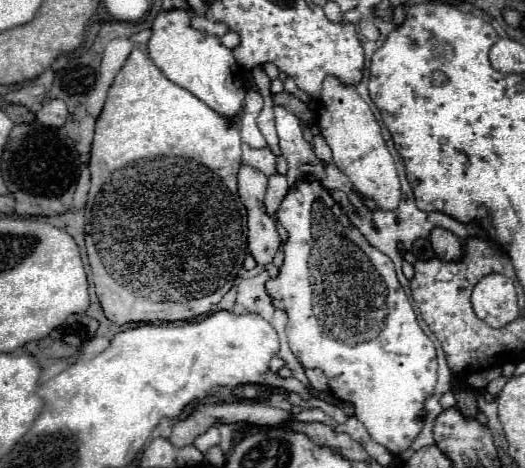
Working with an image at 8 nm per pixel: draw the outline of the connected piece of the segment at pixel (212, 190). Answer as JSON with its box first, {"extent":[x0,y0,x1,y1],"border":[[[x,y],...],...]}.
{"extent":[84,47,246,325],"border":[[[134,47],[130,57],[126,59],[124,67],[118,71],[110,91],[108,99],[104,103],[102,113],[96,119],[96,129],[94,129],[94,139],[90,147],[90,191],[88,191],[88,201],[92,209],[84,209],[86,217],[86,249],[88,249],[88,261],[92,267],[92,279],[96,285],[96,295],[102,303],[104,315],[116,323],[116,325],[126,325],[126,323],[138,323],[138,309],[142,309],[142,323],[154,323],[154,321],[190,321],[196,317],[208,315],[214,305],[224,297],[222,289],[218,285],[226,285],[226,281],[234,281],[238,271],[242,269],[242,261],[246,255],[246,209],[238,197],[236,191],[236,171],[240,163],[240,129],[238,123],[230,123],[228,119],[220,117],[216,111],[212,111],[208,105],[204,105],[200,99],[196,99],[190,91],[178,87],[176,83],[168,81],[160,69],[150,61],[148,53]]]}

